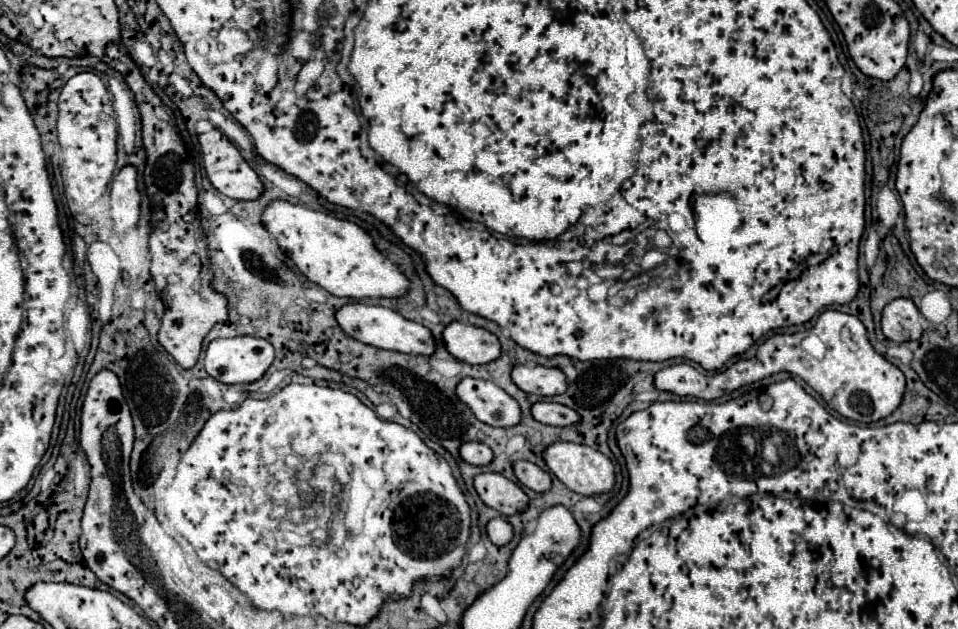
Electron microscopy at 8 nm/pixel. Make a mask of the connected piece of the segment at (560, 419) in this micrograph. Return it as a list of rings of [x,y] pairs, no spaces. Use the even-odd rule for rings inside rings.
[[[536,402],[532,404],[530,412],[536,422],[550,424],[550,426],[570,426],[580,420],[580,416],[572,408],[554,402]]]

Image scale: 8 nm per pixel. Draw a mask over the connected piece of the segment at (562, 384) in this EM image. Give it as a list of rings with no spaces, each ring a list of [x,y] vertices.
[[[518,364],[512,368],[512,382],[526,394],[538,396],[556,396],[566,390],[566,376],[558,368],[528,368]]]

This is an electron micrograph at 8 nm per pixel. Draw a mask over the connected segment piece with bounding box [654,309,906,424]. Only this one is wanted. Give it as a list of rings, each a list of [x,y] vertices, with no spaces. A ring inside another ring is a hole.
[[[827,309],[818,316],[812,330],[798,332],[792,336],[776,334],[758,348],[754,358],[738,360],[720,374],[714,374],[708,378],[708,374],[698,372],[690,364],[674,364],[660,370],[654,376],[654,386],[658,390],[672,392],[676,396],[694,396],[702,400],[714,400],[726,392],[730,394],[740,386],[758,382],[778,372],[790,372],[790,374],[800,376],[812,390],[816,390],[828,402],[832,410],[860,424],[872,424],[872,422],[878,422],[880,418],[890,416],[898,408],[904,394],[904,386],[906,386],[904,374],[886,358],[882,358],[878,352],[874,352],[874,348],[870,346],[866,338],[864,324],[850,314],[842,314],[832,309]],[[806,352],[820,355],[822,360],[816,360],[808,356]]]

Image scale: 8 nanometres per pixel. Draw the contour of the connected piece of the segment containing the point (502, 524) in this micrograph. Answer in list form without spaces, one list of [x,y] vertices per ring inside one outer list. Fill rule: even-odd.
[[[494,518],[486,526],[486,534],[496,546],[504,546],[512,538],[512,526],[504,518]]]

